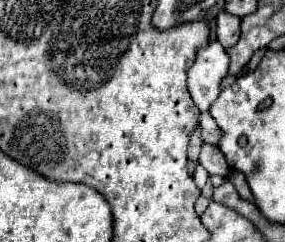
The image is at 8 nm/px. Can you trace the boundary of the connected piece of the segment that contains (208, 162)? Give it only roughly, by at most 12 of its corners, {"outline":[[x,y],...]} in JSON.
{"outline":[[203,143],[199,162],[209,175],[230,169],[218,147]]}

